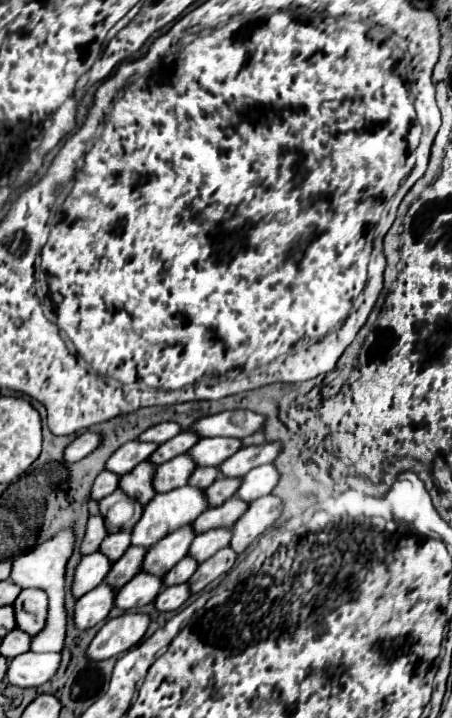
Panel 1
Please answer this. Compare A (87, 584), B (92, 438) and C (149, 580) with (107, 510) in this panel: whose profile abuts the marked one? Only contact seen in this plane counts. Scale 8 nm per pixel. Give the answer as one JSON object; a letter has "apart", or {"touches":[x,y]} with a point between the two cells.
{"A":"apart","B":"apart","C":"apart"}

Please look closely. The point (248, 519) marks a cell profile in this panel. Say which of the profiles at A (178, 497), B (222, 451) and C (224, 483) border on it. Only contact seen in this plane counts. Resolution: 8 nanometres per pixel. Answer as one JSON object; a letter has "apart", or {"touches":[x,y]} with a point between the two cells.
{"A":"apart","B":"apart","C":"apart"}

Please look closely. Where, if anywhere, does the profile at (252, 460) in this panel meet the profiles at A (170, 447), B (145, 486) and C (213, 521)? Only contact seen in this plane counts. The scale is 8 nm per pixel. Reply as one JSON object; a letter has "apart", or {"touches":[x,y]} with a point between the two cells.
{"A":"apart","B":"apart","C":"apart"}

